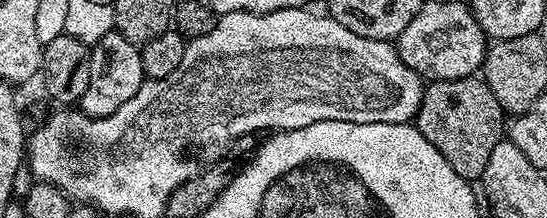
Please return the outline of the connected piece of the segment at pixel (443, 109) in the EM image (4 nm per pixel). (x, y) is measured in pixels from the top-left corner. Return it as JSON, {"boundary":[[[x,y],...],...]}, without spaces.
{"boundary":[[[467,76],[457,80],[431,81],[425,87],[414,123],[422,138],[426,138],[426,142],[430,142],[430,146],[450,162],[454,174],[463,180],[476,182],[483,177],[494,146],[498,146],[505,135],[506,113],[484,79]]]}

